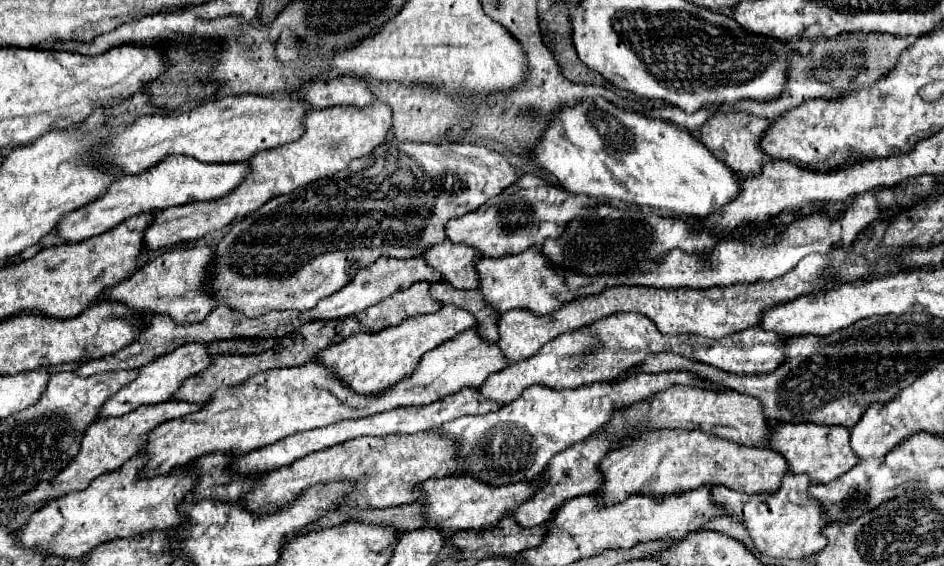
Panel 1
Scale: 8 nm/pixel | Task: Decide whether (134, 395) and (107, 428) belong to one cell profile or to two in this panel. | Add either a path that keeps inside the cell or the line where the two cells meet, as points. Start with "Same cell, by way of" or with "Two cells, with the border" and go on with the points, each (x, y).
Two cells, with the border (98, 418), (120, 417), (121, 415), (136, 411), (142, 406), (157, 405), (157, 403), (166, 403), (172, 400)

